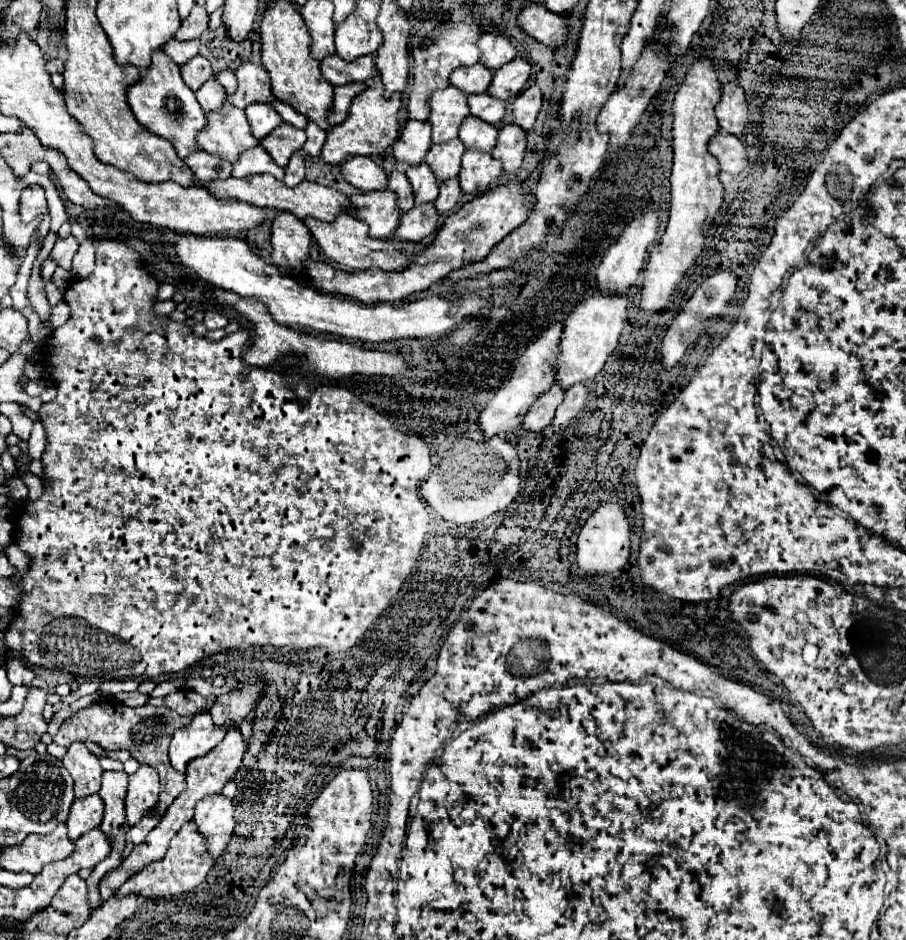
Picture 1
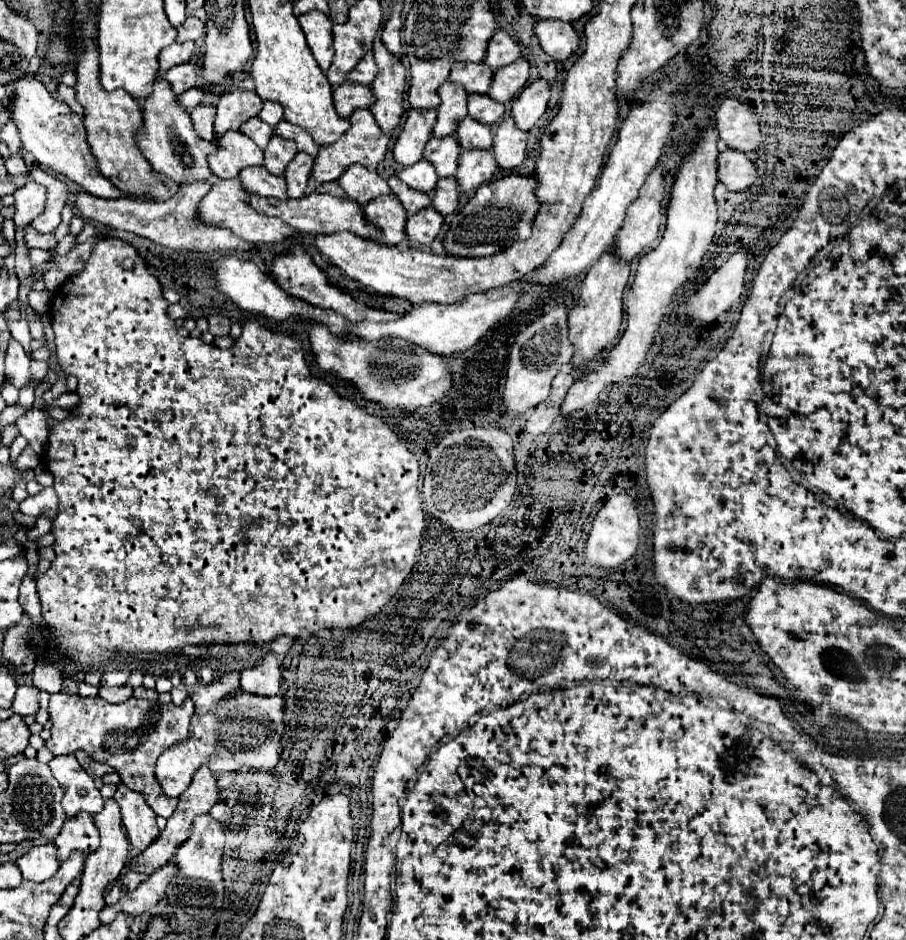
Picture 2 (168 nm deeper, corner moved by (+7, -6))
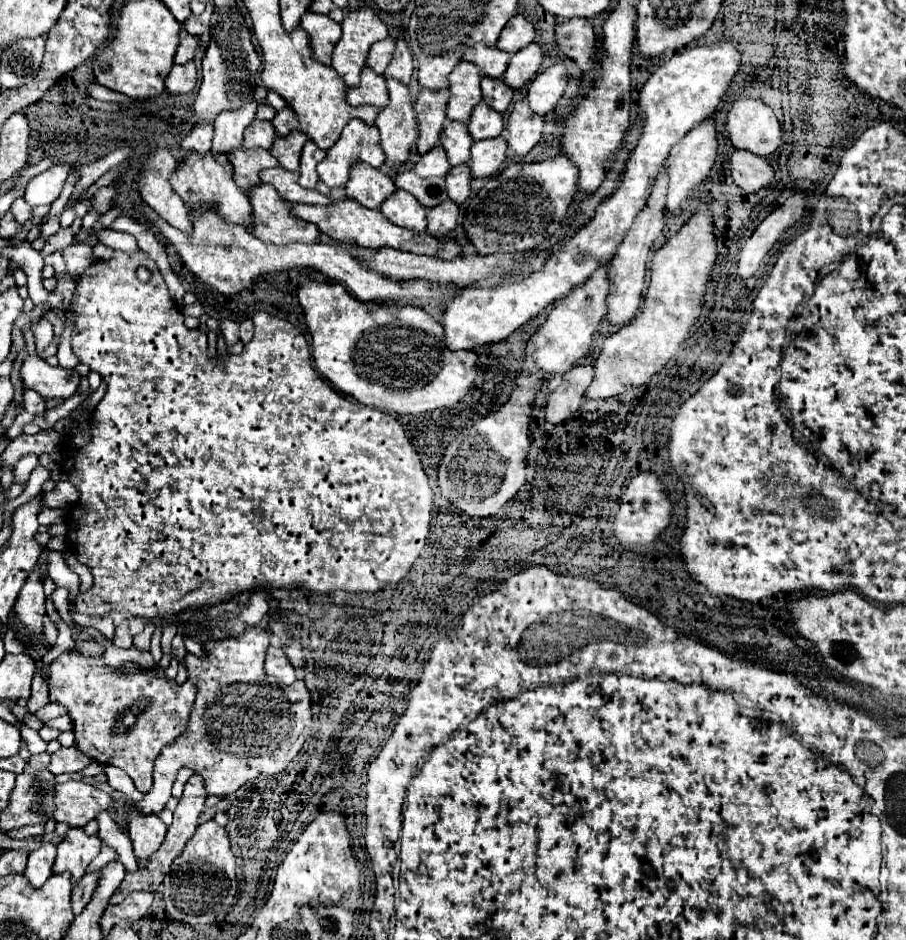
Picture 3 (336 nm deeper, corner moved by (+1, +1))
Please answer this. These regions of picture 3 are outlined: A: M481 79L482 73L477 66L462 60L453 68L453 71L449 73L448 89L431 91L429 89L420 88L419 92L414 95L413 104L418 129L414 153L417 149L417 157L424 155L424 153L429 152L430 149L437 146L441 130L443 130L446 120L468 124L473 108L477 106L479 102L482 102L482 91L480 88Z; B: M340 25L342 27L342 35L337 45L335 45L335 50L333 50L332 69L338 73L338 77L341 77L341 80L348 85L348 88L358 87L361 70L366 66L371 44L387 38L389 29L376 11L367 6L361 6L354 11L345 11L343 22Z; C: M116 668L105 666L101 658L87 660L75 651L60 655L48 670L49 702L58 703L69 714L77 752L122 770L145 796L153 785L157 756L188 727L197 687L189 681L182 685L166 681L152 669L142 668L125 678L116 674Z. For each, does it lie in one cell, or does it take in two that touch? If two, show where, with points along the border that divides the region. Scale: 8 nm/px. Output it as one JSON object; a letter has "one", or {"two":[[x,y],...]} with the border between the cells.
{"A":{"two":[[448,89],[449,97],[445,106],[446,119]]},"B":"one","C":"one"}

